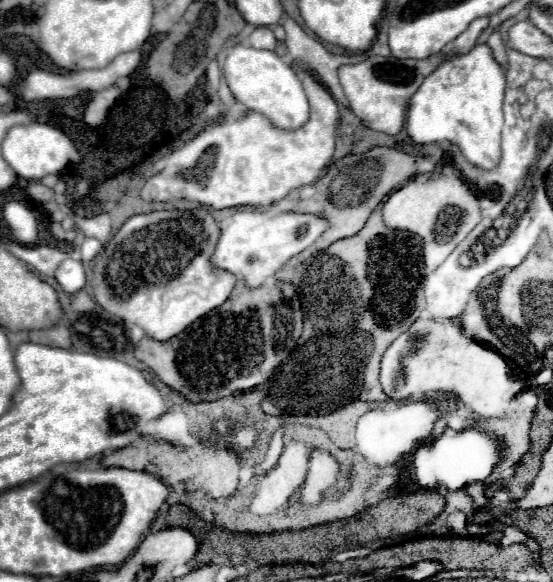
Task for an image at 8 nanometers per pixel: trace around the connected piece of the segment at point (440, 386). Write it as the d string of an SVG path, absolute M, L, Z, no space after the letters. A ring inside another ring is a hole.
M418 318L404 334L400 334L390 348L382 356L382 368L380 368L380 384L388 398L392 400L412 400L420 402L428 392L442 392L458 398L460 404L464 404L472 414L478 416L478 420L490 420L500 418L508 404L514 400L518 392L528 388L528 380L516 378L512 366L494 350L486 348L484 344L472 340L460 326L460 320L426 320Z

